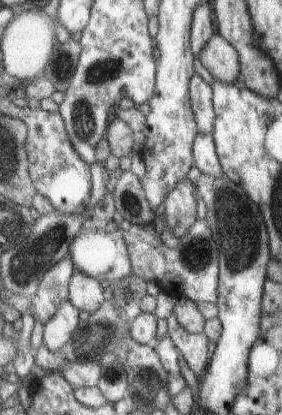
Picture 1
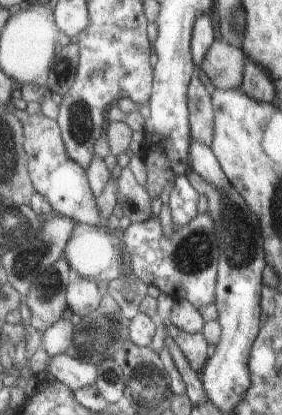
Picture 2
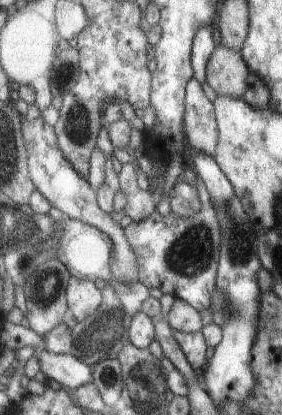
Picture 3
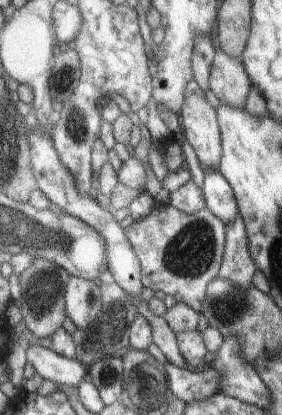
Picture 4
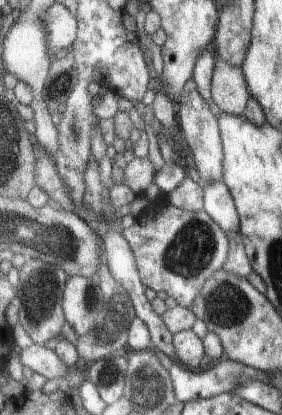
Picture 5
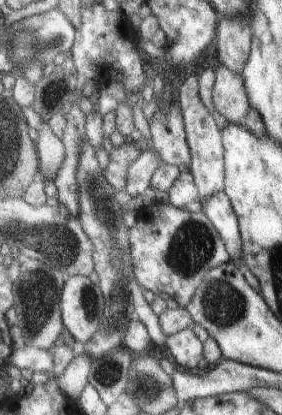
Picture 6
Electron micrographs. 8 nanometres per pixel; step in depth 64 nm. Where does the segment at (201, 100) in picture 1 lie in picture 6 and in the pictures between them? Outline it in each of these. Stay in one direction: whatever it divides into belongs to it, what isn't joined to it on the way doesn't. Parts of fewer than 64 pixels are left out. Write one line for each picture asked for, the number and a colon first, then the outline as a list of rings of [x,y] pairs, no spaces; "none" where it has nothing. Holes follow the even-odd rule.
2: [[[195,76],[189,82],[189,122],[193,140],[203,144],[211,144],[215,132],[215,110],[213,110],[213,94],[207,92],[203,82]]]
3: [[[191,78],[185,94],[185,142],[191,150],[213,156],[217,148],[215,102],[209,102],[201,90],[201,82]]]
4: [[[195,80],[187,84],[179,126],[183,138],[193,146],[201,166],[207,170],[219,170],[221,132],[217,110],[207,102],[203,88]]]
5: [[[193,78],[185,84],[185,90],[183,90],[181,100],[177,102],[175,114],[177,114],[177,120],[179,120],[179,128],[181,128],[187,144],[191,146],[195,168],[197,168],[197,172],[201,176],[199,184],[205,186],[205,184],[221,182],[223,180],[223,142],[221,142],[219,118],[215,118],[211,114],[211,108],[207,104],[207,100],[199,94],[197,84],[195,84]]]
6: [[[191,72],[191,76],[187,76],[179,90],[177,90],[177,104],[181,106],[181,120],[185,122],[185,136],[187,136],[187,144],[191,148],[191,164],[187,166],[187,170],[193,174],[195,184],[199,188],[199,196],[201,200],[211,198],[213,194],[221,192],[225,186],[225,148],[223,148],[223,140],[221,140],[221,132],[215,126],[211,112],[205,108],[205,104],[201,102],[199,96],[199,82],[197,82],[197,74]]]

